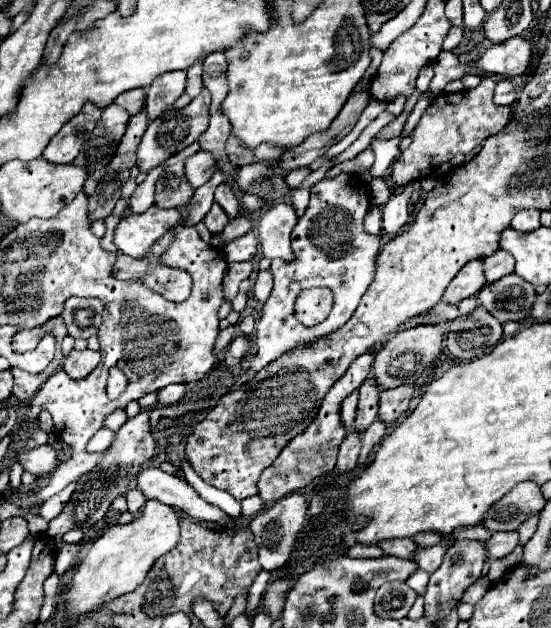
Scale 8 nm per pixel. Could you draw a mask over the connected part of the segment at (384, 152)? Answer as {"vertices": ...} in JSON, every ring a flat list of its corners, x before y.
{"vertices":[[400,136,398,138,392,138,392,140,372,140,372,150,374,150,374,164,370,168,370,174,374,178,384,178,386,176,386,170,390,168,390,164,398,158,400,150,398,150,398,144,400,144]]}

